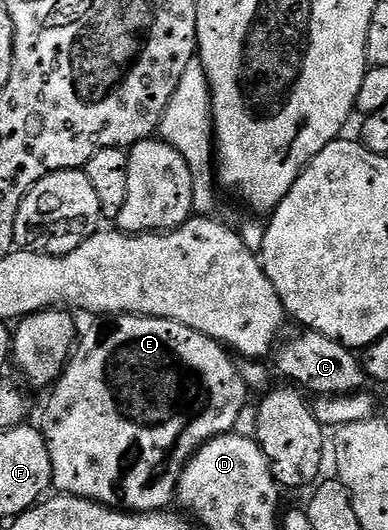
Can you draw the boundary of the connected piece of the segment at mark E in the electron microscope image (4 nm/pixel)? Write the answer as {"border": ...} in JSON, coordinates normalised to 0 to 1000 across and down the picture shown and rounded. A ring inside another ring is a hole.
{"border":[[[309,591],[235,606],[242,608],[224,621],[219,615],[209,623],[206,642],[180,675],[180,687],[137,728],[126,743],[129,758],[119,764],[113,815],[124,836],[124,858],[134,866],[137,921],[160,934],[214,938],[250,953],[273,953],[284,960],[312,960],[330,968],[402,968],[425,962],[436,955],[428,951],[451,943],[464,896],[510,847],[549,825],[595,815],[611,804],[603,800],[634,764],[634,749],[639,751],[634,725],[613,704],[606,675],[564,643],[546,642],[536,632],[515,632],[515,625],[495,625],[495,617],[474,617],[474,609],[454,609],[420,598],[363,598],[358,591]]]}

